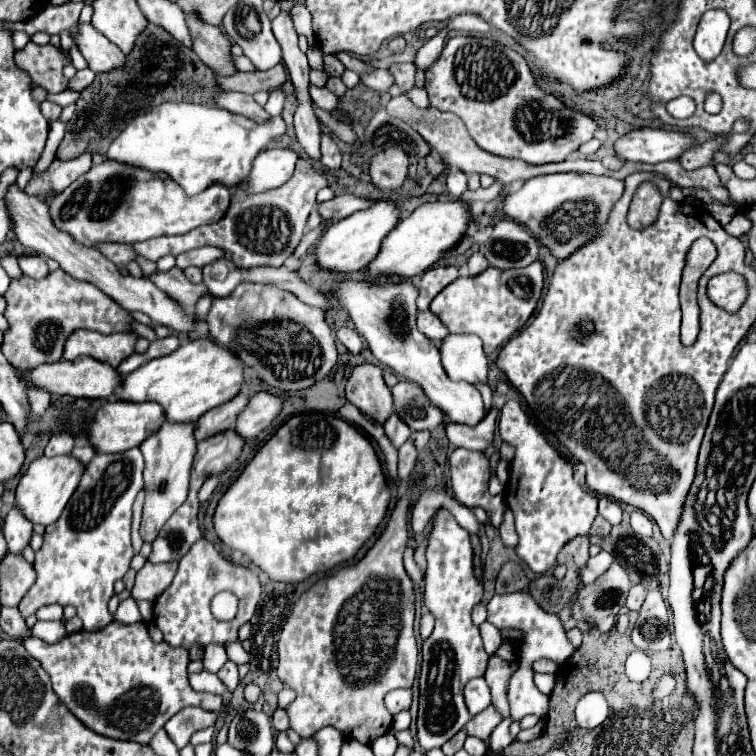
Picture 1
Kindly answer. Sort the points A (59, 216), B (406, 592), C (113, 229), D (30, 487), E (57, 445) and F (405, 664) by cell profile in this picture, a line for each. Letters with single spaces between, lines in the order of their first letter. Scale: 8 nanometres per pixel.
A C
B F
D
E

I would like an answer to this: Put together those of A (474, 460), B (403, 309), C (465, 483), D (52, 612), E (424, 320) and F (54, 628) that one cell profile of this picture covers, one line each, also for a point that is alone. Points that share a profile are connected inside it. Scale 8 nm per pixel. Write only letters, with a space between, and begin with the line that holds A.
A C
B
D
E
F

